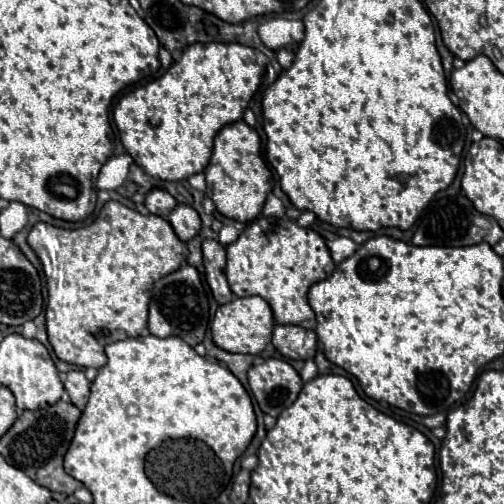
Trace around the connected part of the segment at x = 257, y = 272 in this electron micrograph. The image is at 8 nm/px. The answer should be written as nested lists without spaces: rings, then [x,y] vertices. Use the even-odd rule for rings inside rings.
[[[261,215],[245,227],[245,231],[239,235],[235,243],[227,245],[225,275],[231,291],[237,297],[251,297],[251,295],[263,297],[271,305],[273,317],[279,325],[301,325],[305,329],[315,329],[315,313],[307,303],[307,291],[309,291],[309,285],[313,285],[321,277],[327,277],[329,273],[333,273],[333,269],[335,269],[335,263],[329,255],[325,239],[311,229],[299,227],[291,219],[277,219],[277,217],[267,219]]]

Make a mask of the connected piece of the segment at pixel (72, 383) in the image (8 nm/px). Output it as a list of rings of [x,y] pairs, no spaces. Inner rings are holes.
[[[81,369],[69,371],[69,373],[65,375],[63,385],[65,385],[65,391],[67,391],[71,403],[83,411],[85,405],[87,405],[87,399],[89,399],[89,385],[91,385],[91,383],[87,381],[85,373],[83,373]]]

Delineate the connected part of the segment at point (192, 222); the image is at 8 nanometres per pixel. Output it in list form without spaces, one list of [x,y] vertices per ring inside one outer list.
[[[177,205],[169,215],[169,223],[181,241],[193,239],[201,229],[201,219],[197,211],[189,205]]]

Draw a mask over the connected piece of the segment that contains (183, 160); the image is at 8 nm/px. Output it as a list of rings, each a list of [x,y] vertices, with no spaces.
[[[193,43],[189,45],[181,59],[175,61],[161,77],[151,83],[133,89],[113,109],[113,121],[119,129],[119,137],[133,161],[151,177],[163,181],[181,181],[195,173],[201,173],[211,157],[215,133],[241,119],[251,97],[255,95],[261,73],[265,71],[267,57],[251,47],[239,43]]]

